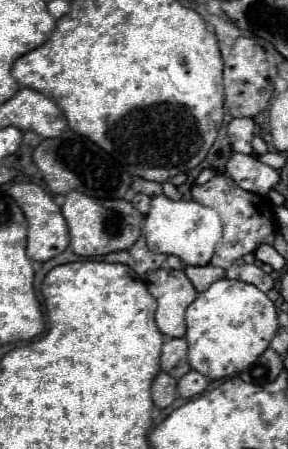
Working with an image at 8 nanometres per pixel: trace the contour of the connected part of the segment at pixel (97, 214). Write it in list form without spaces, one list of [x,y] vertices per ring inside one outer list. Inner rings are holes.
[[[68,192],[64,196],[62,214],[70,228],[70,248],[74,254],[90,258],[118,250],[128,250],[140,236],[144,216],[126,200],[102,200],[90,198],[82,192]]]

